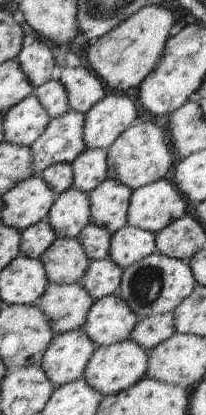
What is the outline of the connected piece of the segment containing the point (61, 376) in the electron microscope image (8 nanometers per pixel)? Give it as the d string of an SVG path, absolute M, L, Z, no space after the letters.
M82 329L55 334L43 354L41 367L57 387L80 380L98 347Z

